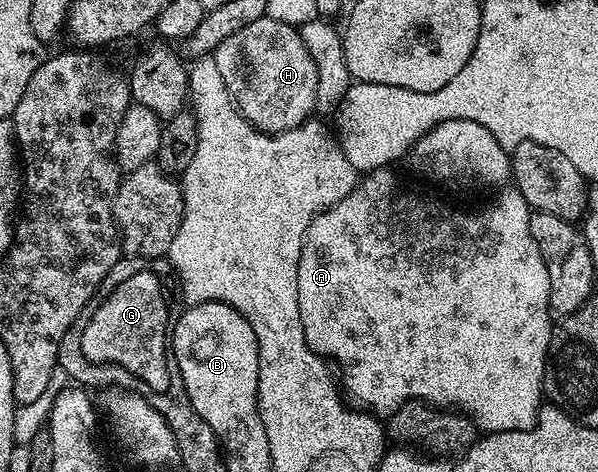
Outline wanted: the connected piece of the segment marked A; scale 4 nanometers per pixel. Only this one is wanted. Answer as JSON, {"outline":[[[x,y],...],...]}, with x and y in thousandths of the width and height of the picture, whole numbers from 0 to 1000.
{"outline":[[[651,354],[617,360],[599,381],[587,413],[552,443],[540,445],[513,481],[497,576],[500,667],[513,727],[525,748],[560,775],[582,847],[632,888],[649,888],[682,850],[714,850],[739,867],[778,877],[798,898],[799,911],[813,919],[888,909],[898,892],[898,873],[908,864],[911,763],[918,756],[918,718],[928,697],[923,686],[918,691],[921,591],[915,583],[915,557],[908,540],[901,540],[895,506],[888,506],[888,445],[883,430],[866,400],[851,396],[838,405],[846,409],[834,411],[806,443],[756,443],[737,426],[716,426],[711,417],[696,417],[671,400],[657,362]]]}

